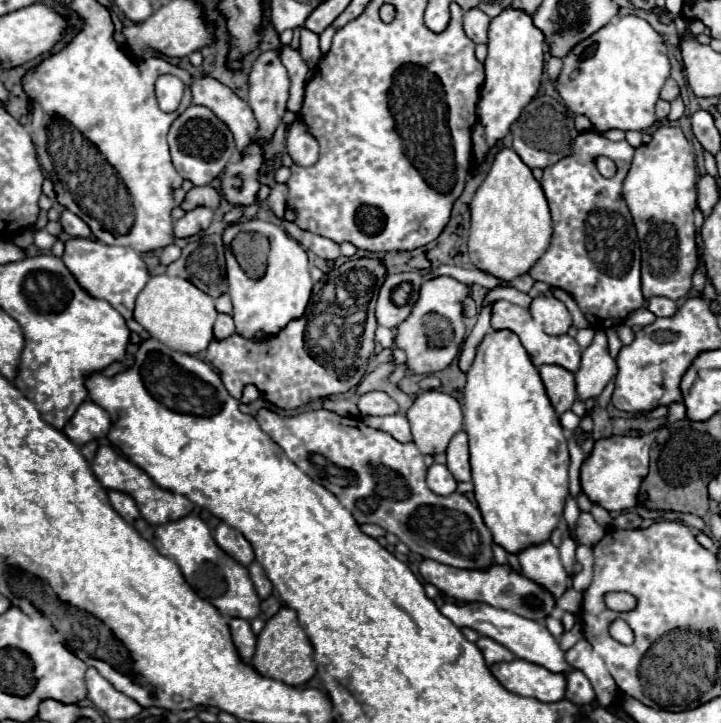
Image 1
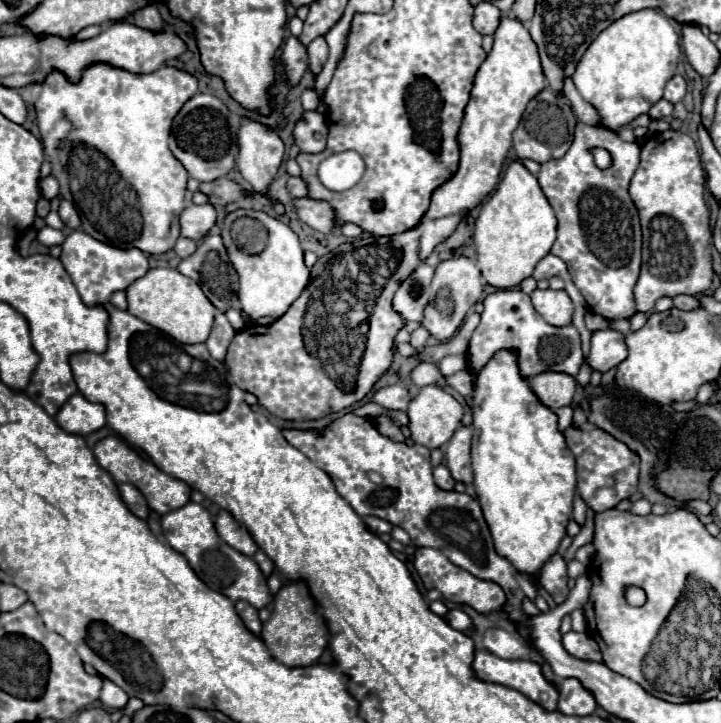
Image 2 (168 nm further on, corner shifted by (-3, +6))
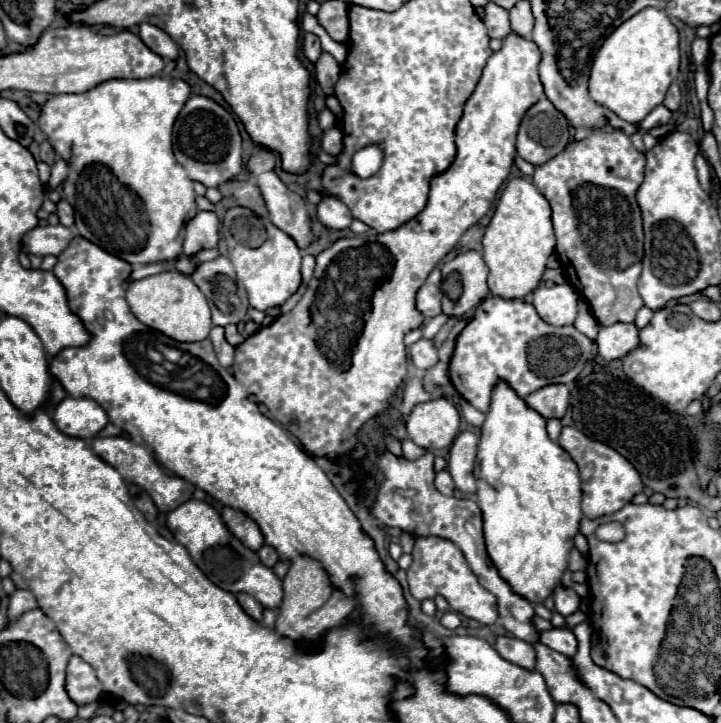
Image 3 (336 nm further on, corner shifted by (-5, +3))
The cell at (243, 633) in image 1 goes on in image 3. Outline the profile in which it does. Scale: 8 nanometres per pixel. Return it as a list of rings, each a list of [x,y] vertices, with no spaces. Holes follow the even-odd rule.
[[[238,592],[236,598],[238,598],[240,606],[244,608],[244,612],[246,612],[248,616],[252,616],[256,622],[262,620],[262,610],[264,610],[264,606],[262,606],[254,596],[250,596],[250,594],[246,594],[246,592]]]

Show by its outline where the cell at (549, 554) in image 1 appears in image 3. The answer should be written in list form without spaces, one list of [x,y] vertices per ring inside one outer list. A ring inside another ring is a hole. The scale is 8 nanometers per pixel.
[[[556,588],[554,590],[554,606],[556,606],[556,612],[562,614],[564,618],[574,614],[580,606],[580,596],[572,590],[564,590],[564,588]]]

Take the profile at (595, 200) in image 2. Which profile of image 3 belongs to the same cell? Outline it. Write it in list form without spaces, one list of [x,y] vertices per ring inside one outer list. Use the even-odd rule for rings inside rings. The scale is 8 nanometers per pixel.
[[[614,130],[614,132],[592,132],[588,138],[584,138],[580,142],[572,142],[558,156],[550,158],[546,164],[536,166],[536,172],[532,176],[532,182],[544,194],[544,198],[550,202],[550,208],[552,208],[552,224],[554,224],[554,232],[556,232],[556,254],[558,254],[560,266],[566,272],[568,282],[578,288],[580,296],[586,298],[586,302],[590,304],[592,314],[594,314],[594,318],[596,318],[596,322],[600,326],[610,326],[610,324],[616,324],[616,322],[634,322],[636,312],[644,306],[644,302],[642,302],[642,298],[638,294],[638,278],[640,278],[640,272],[642,272],[642,256],[644,256],[644,250],[642,250],[644,234],[642,234],[642,214],[640,214],[640,208],[636,204],[636,190],[644,180],[644,166],[646,166],[646,156],[640,154],[632,146],[630,138],[624,132]]]

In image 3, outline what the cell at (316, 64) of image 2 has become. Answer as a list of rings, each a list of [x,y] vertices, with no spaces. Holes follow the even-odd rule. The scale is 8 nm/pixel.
[[[322,52],[322,56],[316,62],[316,80],[322,86],[326,96],[334,94],[334,84],[338,82],[340,72],[342,72],[342,66],[334,60],[334,56],[328,52]]]

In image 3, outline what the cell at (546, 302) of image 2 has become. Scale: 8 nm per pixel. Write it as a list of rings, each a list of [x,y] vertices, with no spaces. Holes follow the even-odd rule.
[[[556,284],[552,288],[540,286],[534,290],[532,304],[548,324],[568,326],[576,320],[578,292],[570,284]]]

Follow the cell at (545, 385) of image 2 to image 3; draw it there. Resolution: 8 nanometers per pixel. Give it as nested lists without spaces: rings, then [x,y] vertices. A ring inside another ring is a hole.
[[[550,384],[524,398],[524,402],[542,418],[562,418],[568,408],[568,400],[570,392],[564,384]]]

